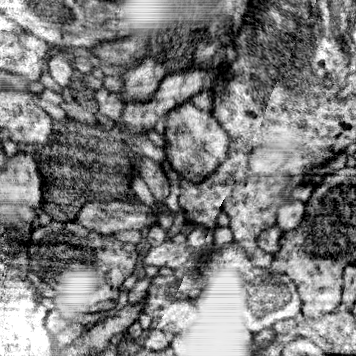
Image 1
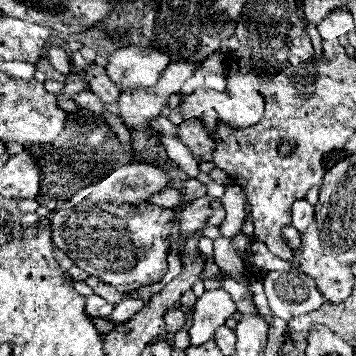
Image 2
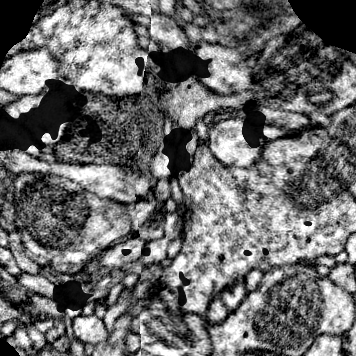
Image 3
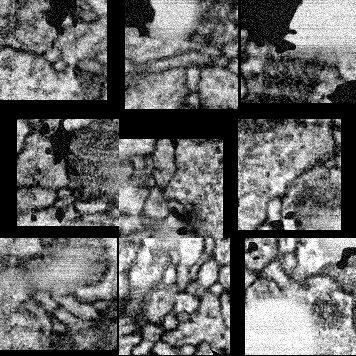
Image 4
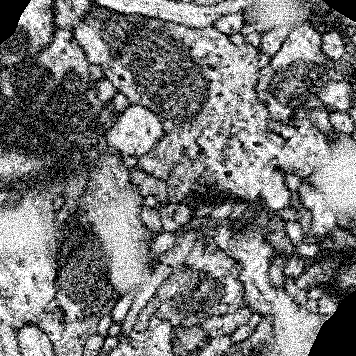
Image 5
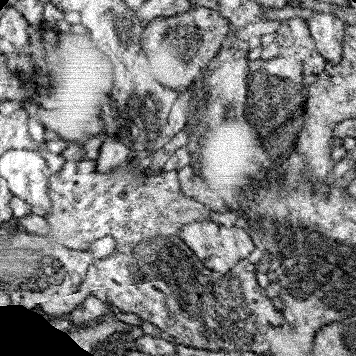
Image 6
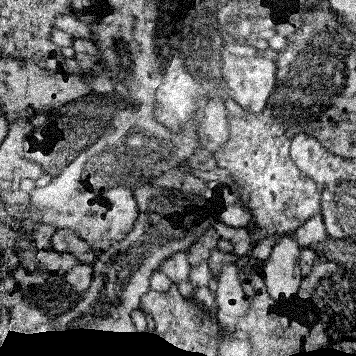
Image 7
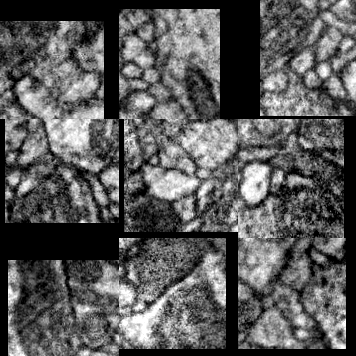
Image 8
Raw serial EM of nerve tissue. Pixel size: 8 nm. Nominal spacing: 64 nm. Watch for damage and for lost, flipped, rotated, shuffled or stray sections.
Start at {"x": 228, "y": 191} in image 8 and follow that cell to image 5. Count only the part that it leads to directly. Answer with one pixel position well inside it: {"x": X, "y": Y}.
{"x": 239, "y": 231}

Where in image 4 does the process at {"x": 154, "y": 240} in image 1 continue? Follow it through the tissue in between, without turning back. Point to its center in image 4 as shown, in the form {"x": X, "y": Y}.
{"x": 156, "y": 207}

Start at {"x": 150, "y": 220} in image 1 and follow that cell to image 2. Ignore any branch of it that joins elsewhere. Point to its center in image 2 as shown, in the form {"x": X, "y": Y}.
{"x": 130, "y": 183}

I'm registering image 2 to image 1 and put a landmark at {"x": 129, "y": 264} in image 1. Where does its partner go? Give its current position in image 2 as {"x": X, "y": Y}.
{"x": 169, "y": 227}

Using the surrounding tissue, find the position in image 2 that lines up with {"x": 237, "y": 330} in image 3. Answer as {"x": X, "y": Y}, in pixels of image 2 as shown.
{"x": 322, "y": 254}

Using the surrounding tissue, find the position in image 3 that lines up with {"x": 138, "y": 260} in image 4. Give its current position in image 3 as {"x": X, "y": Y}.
{"x": 109, "y": 246}

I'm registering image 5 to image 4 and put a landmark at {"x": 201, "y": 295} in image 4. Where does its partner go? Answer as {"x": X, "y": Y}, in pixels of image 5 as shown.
{"x": 325, "y": 211}

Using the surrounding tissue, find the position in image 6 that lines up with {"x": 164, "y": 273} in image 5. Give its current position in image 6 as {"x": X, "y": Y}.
{"x": 190, "y": 96}

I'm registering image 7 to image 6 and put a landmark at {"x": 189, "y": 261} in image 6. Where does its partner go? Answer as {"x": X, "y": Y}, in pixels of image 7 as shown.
{"x": 278, "y": 89}

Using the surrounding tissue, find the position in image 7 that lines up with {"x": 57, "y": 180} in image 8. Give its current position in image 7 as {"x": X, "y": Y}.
{"x": 332, "y": 43}

